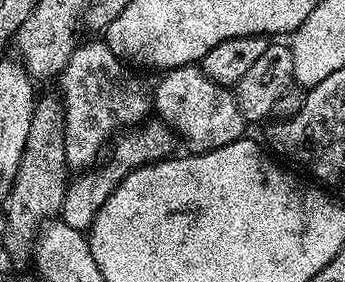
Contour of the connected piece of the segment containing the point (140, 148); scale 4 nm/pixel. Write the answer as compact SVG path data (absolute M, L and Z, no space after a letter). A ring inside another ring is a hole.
M145 119L139 125L121 132L111 142L110 152L103 163L81 172L76 182L69 184L64 190L64 208L62 219L70 227L81 231L88 231L92 228L92 221L98 215L102 203L110 199L110 195L118 187L121 179L127 173L141 169L144 165L150 165L154 161L162 161L171 158L177 152L178 138L169 125L159 119ZM112 149L112 154L111 153ZM105 164L105 165L104 165Z

